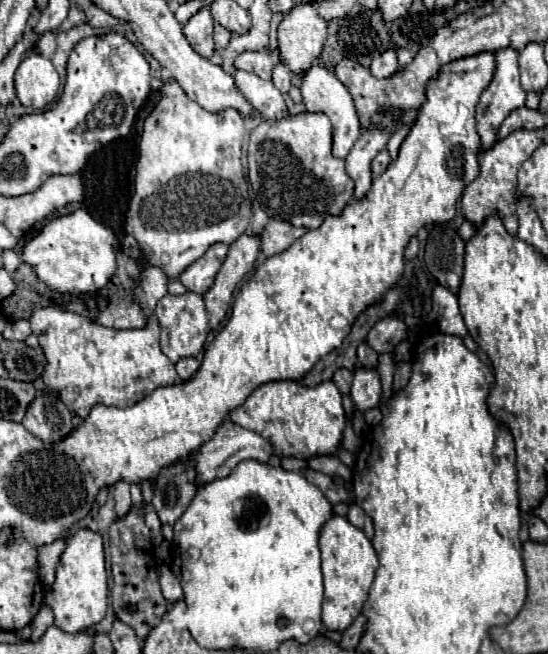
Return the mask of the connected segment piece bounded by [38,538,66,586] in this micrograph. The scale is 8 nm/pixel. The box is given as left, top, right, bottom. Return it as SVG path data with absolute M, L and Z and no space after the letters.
M60 538L52 544L46 544L38 550L38 564L40 564L40 576L44 580L46 586L54 584L54 574L56 574L56 566L60 560L60 554L66 546L66 538Z

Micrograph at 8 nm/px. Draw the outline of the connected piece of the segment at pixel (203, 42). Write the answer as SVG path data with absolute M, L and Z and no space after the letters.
M208 6L200 8L184 26L184 34L188 38L188 42L192 44L192 48L204 56L210 58L214 54L214 42L212 42L212 30L214 30L214 22L210 16Z

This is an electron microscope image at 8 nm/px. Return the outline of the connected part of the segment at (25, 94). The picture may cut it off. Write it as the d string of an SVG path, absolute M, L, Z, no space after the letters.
M30 52L14 74L16 96L22 106L32 110L44 110L58 94L60 78L52 62L38 52Z

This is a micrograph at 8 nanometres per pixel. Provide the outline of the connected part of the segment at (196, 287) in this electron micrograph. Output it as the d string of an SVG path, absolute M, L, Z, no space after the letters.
M212 244L202 258L198 258L180 274L180 282L190 292L196 292L200 296L206 294L206 290L214 284L214 278L226 258L226 252L228 252L226 244Z

